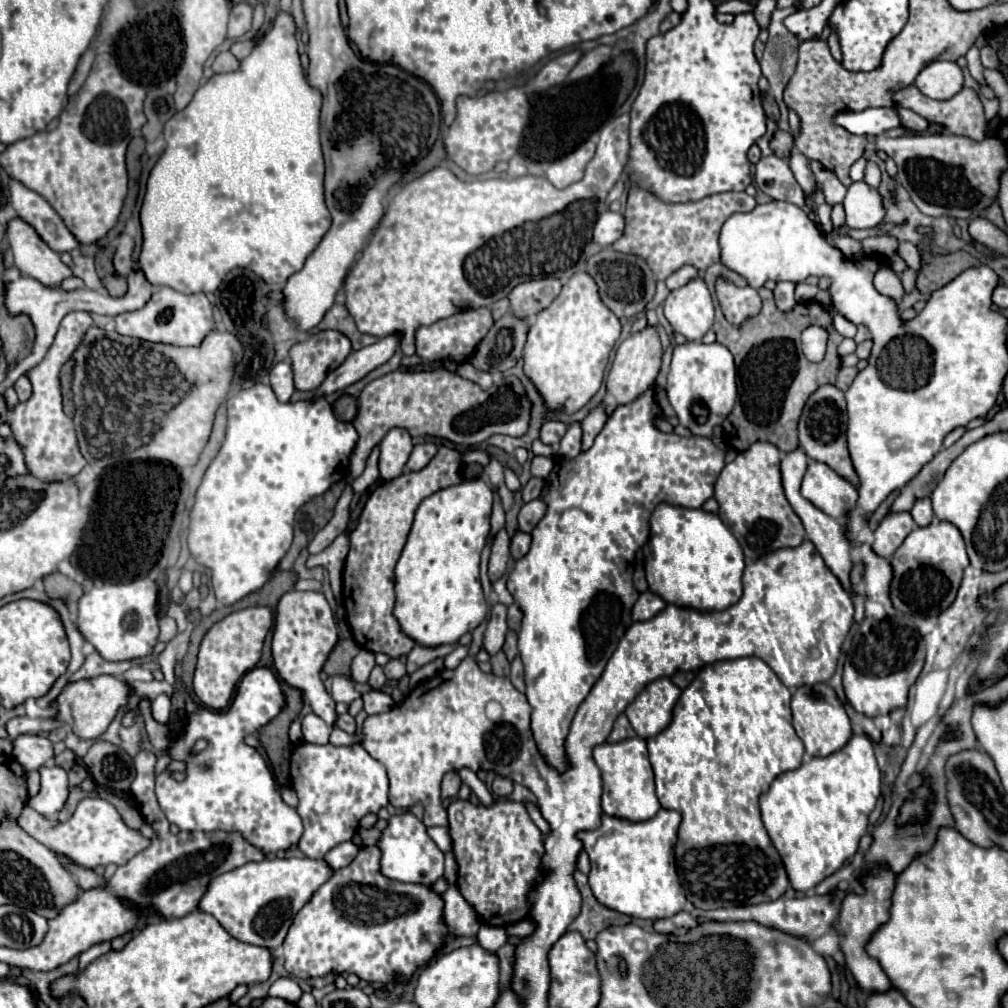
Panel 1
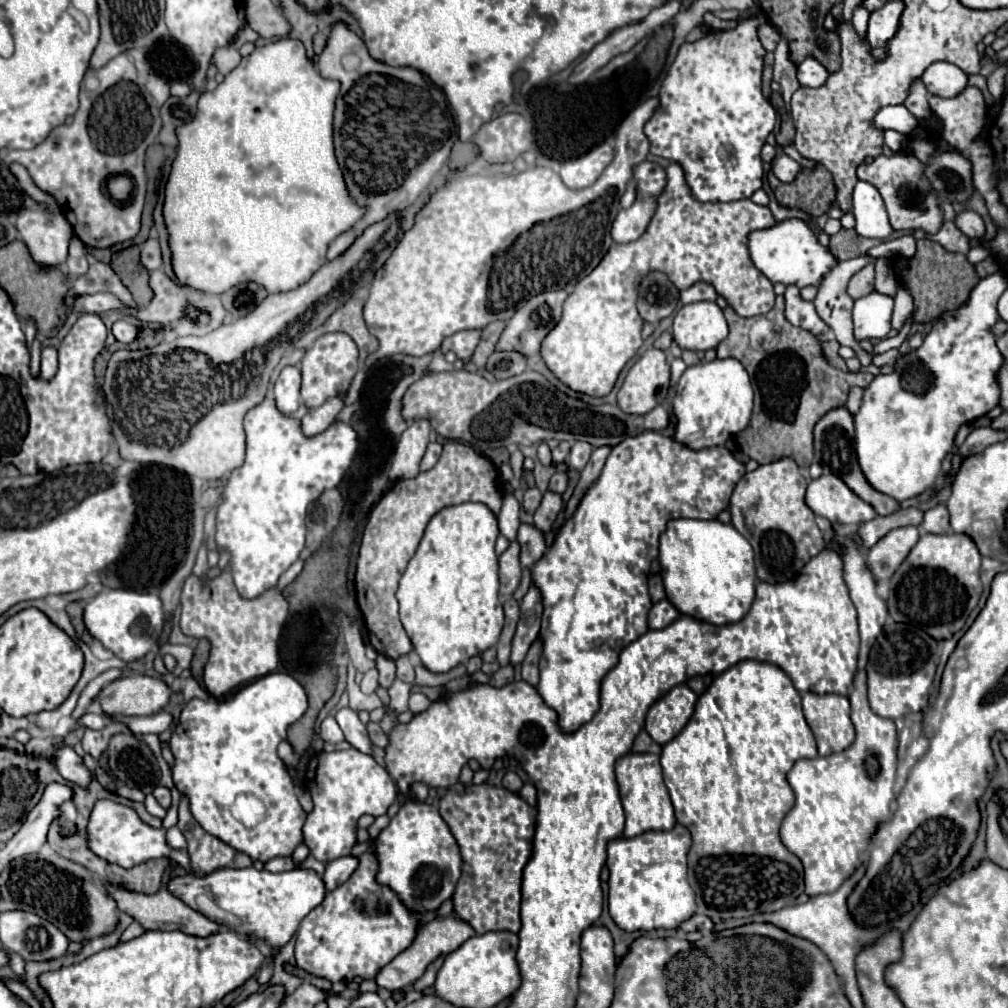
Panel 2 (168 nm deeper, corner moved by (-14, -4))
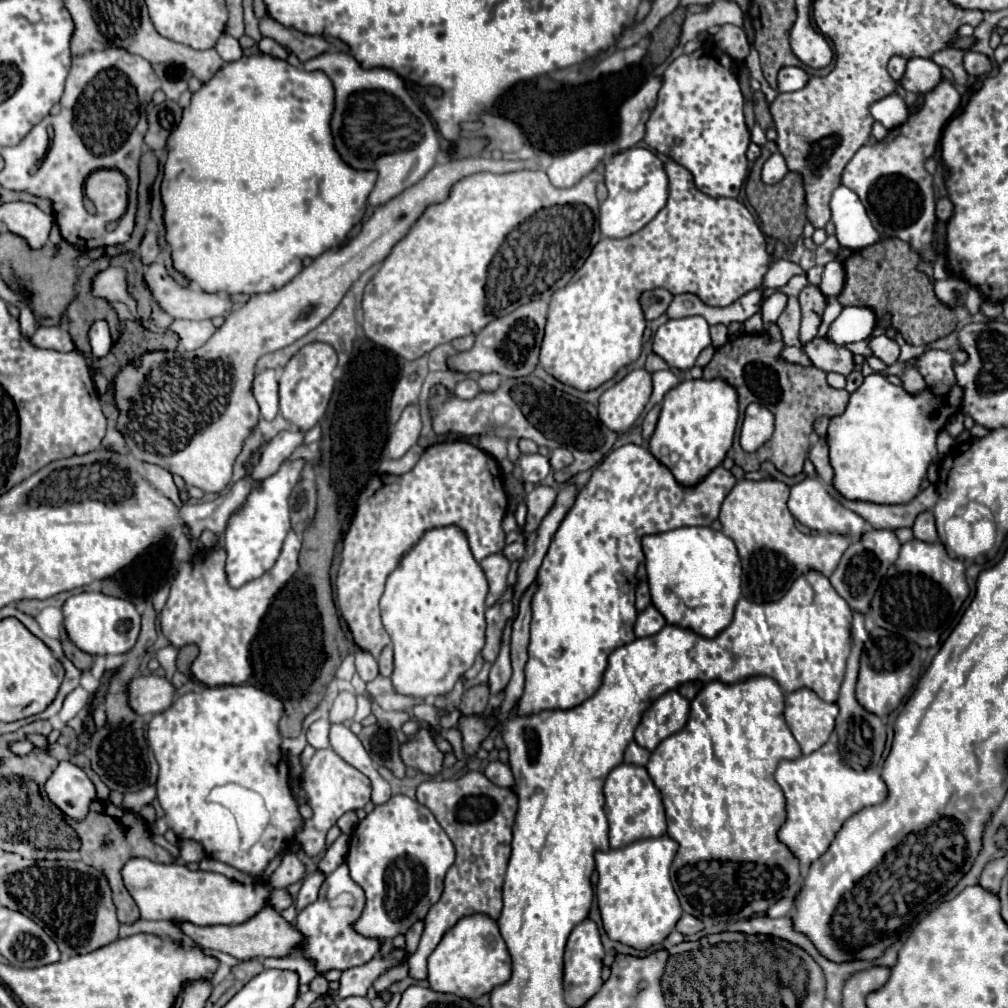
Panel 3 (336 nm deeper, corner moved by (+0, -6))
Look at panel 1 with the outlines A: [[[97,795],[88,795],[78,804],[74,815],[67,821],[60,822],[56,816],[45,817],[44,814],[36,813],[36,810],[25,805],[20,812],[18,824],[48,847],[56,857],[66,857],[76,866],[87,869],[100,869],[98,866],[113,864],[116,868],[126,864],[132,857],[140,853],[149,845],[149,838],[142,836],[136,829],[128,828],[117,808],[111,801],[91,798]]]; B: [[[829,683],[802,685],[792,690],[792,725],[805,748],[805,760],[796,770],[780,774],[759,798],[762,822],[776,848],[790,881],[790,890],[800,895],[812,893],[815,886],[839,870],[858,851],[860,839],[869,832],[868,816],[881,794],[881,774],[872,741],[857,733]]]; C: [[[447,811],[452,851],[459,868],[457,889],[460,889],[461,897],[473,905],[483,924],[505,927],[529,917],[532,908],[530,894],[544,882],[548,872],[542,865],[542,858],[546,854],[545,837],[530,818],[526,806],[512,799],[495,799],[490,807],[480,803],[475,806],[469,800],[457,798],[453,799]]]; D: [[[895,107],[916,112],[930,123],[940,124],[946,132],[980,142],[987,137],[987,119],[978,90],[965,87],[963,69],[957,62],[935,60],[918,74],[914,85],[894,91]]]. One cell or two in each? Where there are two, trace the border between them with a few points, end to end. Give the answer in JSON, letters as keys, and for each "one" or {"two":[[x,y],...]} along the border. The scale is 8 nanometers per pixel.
{"A":"one","B":{"two":[[854,730],[848,741],[840,749],[823,757],[806,758]]},"C":"one","D":{"two":[[914,85],[929,97],[941,100],[952,97],[964,87]]}}

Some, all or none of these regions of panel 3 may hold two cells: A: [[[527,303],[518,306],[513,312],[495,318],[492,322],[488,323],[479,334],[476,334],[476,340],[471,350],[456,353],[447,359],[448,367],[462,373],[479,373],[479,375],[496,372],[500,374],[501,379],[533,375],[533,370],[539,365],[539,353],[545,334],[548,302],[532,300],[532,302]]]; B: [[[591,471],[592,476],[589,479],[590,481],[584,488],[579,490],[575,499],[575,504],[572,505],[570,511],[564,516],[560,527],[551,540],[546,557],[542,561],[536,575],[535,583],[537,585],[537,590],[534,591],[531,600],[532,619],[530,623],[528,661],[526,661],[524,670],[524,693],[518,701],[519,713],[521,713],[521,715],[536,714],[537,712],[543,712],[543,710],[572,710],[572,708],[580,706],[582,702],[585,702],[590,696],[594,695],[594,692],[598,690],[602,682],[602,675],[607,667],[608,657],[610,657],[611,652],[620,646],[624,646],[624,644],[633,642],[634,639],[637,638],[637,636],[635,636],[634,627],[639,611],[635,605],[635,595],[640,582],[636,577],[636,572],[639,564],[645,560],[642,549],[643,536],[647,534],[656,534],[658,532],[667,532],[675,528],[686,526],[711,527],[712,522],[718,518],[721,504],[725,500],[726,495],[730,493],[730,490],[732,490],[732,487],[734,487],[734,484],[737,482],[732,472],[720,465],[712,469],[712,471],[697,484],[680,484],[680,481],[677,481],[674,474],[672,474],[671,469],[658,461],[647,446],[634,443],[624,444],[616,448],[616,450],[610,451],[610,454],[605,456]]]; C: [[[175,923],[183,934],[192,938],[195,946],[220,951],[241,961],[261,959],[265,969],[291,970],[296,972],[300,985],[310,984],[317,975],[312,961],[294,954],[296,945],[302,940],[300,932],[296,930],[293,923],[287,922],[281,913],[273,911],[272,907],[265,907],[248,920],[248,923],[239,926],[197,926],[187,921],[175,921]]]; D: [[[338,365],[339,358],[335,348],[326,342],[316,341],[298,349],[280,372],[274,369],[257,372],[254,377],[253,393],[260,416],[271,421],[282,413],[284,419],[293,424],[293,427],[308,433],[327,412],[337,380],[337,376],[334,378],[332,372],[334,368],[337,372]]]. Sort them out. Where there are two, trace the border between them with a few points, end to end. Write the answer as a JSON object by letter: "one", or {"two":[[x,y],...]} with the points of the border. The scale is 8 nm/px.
{"A":"one","B":"one","C":{"two":[[293,954],[279,957],[268,956],[262,960]]},"D":{"two":[[279,372],[277,374],[279,412]]}}

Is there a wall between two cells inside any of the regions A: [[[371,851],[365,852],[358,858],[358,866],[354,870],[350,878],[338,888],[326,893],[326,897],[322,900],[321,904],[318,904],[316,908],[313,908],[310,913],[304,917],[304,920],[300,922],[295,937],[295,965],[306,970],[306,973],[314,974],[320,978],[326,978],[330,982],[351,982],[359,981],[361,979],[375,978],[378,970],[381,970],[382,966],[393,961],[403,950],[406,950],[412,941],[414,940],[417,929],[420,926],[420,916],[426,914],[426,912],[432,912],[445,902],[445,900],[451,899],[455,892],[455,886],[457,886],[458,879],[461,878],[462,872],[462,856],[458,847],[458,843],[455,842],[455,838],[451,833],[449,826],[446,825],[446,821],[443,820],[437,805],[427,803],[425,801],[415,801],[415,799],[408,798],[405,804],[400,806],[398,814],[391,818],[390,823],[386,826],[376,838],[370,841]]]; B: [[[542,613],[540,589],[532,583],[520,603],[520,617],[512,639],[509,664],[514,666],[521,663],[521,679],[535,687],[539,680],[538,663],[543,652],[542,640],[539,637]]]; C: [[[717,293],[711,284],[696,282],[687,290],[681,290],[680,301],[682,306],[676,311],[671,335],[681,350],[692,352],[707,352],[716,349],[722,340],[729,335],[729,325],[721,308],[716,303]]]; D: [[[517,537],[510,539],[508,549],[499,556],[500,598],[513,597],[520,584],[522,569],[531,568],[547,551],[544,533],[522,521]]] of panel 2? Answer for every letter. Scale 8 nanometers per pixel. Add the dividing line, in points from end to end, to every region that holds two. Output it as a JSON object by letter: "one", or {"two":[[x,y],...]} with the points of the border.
{"A":{"two":[[372,850],[377,861],[375,879],[385,885],[409,911],[419,916]]},"B":{"two":[[539,637],[529,646],[521,663]]},"C":{"two":[[715,301],[693,301],[682,305]]},"D":{"two":[[514,539],[519,546],[518,559],[523,567]]}}

